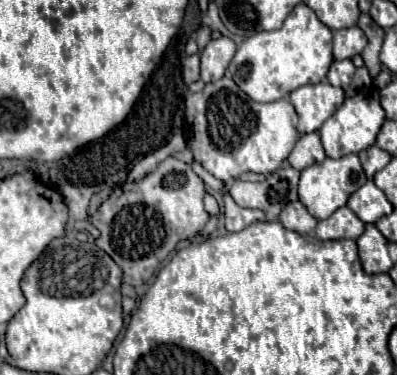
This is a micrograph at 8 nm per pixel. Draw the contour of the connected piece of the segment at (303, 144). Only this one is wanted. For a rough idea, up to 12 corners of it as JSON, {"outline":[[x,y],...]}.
{"outline":[[317,132],[303,134],[289,154],[295,170],[325,160]]}

